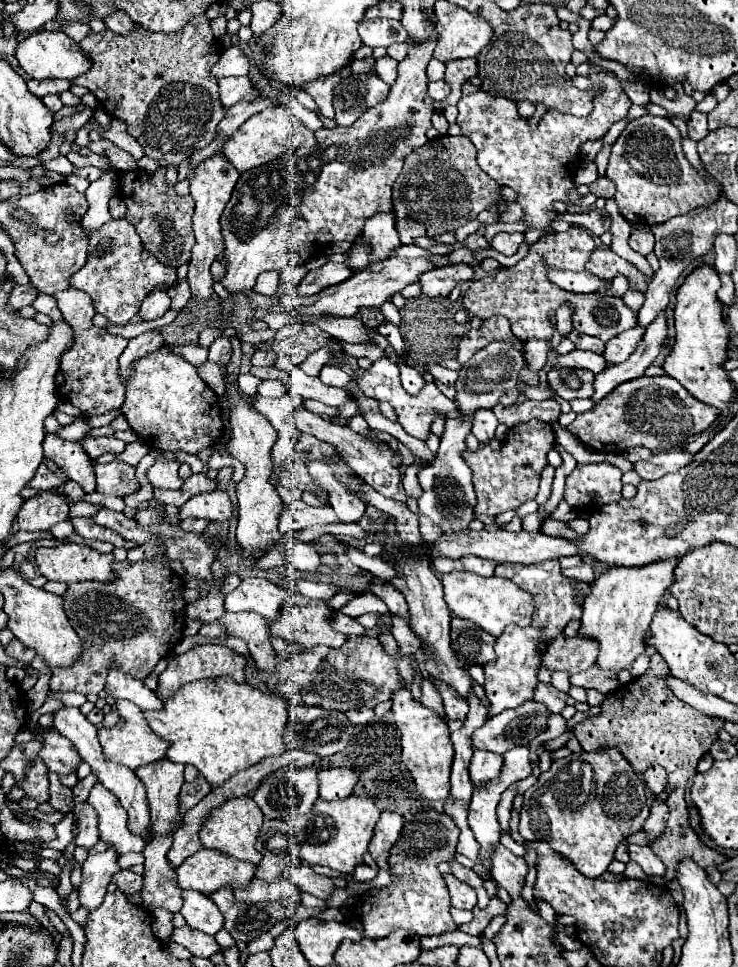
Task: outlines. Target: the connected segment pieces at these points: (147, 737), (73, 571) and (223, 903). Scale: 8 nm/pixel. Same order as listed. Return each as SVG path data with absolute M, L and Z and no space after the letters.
M122 701L116 705L118 707L118 713L120 717L126 719L124 727L110 727L110 729L100 729L98 731L98 737L100 737L100 745L104 749L104 757L112 763L120 763L128 769L138 769L138 767L144 767L144 765L150 765L154 761L160 761L166 757L166 751L168 751L168 741L166 739L160 739L158 735L154 735L154 731L148 727L148 721L144 719L144 713L140 711L138 705L134 705L132 701Z
M66 543L54 549L36 549L36 565L46 579L62 583L78 581L110 581L114 555L98 553L86 545Z
M228 887L212 893L210 899L224 913L224 929L234 941L254 941L286 917L282 903L240 903Z

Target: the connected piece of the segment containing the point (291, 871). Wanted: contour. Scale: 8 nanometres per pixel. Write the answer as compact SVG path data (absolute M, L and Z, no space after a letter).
M300 863L299 865L294 865L294 867L287 868L283 876L290 881L300 883L300 891L306 891L318 899L328 899L330 893L336 889L334 887L334 881L326 875L318 875L312 867L308 867L305 863Z

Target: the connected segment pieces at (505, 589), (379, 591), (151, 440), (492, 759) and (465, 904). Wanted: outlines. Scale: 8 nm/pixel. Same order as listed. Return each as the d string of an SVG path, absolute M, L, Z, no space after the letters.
M452 571L442 577L444 585L444 599L452 611L452 615L472 621L484 631L488 631L494 637L500 637L502 631L510 623L522 623L524 619L532 617L534 605L532 605L532 595L524 589L520 589L516 583L500 577L480 577L468 571Z
M374 583L372 593L378 595L388 605L392 615L396 615L408 623L408 605L404 605L404 595L398 589L394 589L390 583L386 583L386 585Z
M162 347L156 353L138 359L134 369L136 373L126 387L122 413L146 447L198 455L220 441L224 423L218 395L200 379L194 365Z
M474 749L472 763L470 763L470 777L474 783L496 779L500 775L500 769L504 765L502 755L496 755L486 749Z
M444 875L444 881L450 891L454 907L458 907L458 909L474 909L476 907L476 893L472 887L464 885L454 875Z

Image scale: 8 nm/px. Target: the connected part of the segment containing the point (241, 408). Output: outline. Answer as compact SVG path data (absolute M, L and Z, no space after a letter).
M230 397L232 403L232 415L230 415L230 425L232 425L232 437L228 443L228 451L232 457L236 457L244 467L246 475L238 483L238 527L236 527L236 539L244 549L254 549L254 551L266 551L270 543L278 541L282 533L278 531L278 517L280 517L280 497L276 489L270 483L270 451L276 443L276 429L268 423L264 415L258 411L250 409L240 397Z

